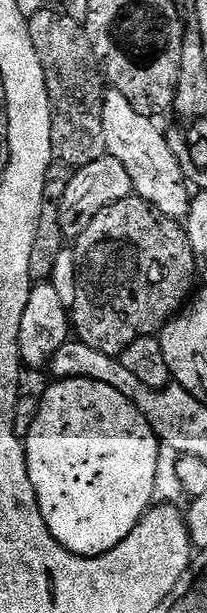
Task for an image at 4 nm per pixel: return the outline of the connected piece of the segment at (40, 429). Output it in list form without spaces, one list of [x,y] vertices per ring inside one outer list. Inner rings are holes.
[[[62,378],[52,384],[54,386],[46,388],[45,395],[40,395],[37,403],[37,415],[28,434],[24,435],[23,438],[25,459],[31,476],[31,488],[37,497],[39,512],[43,516],[51,536],[55,536],[57,543],[63,548],[67,548],[72,554],[78,554],[84,558],[98,558],[99,555],[114,550],[132,532],[135,524],[139,524],[139,520],[153,502],[152,484],[155,482],[156,460],[159,458],[161,443],[158,442],[157,434],[151,428],[151,424],[147,424],[147,420],[139,413],[137,406],[130,398],[123,396],[123,392],[119,392],[102,382],[86,378]]]

